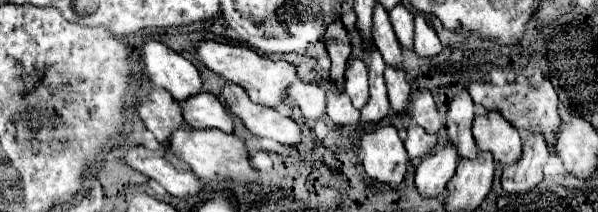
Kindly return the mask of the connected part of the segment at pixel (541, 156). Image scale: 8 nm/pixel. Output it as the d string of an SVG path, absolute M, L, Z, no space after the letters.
M526 134L524 136L524 152L522 158L504 168L502 174L502 188L510 194L522 194L530 192L534 186L542 182L542 172L548 162L548 146L542 136Z

